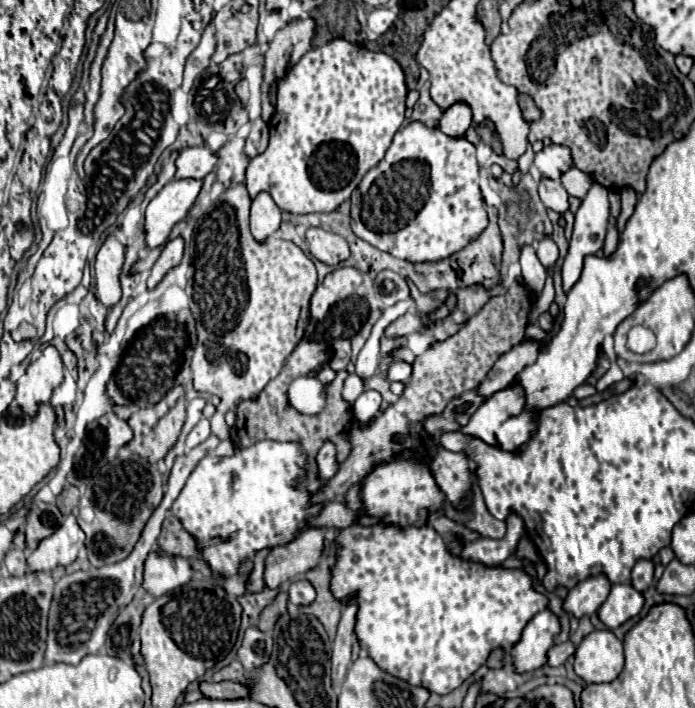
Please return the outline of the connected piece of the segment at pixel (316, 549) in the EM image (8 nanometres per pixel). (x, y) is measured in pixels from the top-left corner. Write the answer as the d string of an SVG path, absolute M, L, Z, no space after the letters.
M308 528L292 542L272 548L265 560L265 584L269 588L278 588L282 582L290 582L314 568L320 560L322 540L324 530Z

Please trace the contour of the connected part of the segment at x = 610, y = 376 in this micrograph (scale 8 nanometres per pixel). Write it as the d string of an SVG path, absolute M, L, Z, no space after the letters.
M610 362L610 368L608 368L608 372L596 382L596 388L598 388L598 392L604 392L608 386L612 386L614 382L618 382L618 380L622 380L624 376L622 376L622 370L618 368L618 364L616 362Z

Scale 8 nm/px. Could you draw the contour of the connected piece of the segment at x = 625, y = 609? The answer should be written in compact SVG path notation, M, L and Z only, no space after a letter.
M614 584L610 588L608 598L598 610L598 618L606 624L606 628L614 630L626 620L640 614L644 606L644 596L632 588L632 584Z

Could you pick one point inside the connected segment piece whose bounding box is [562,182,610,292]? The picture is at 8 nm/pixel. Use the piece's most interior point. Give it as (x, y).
(592, 217)

